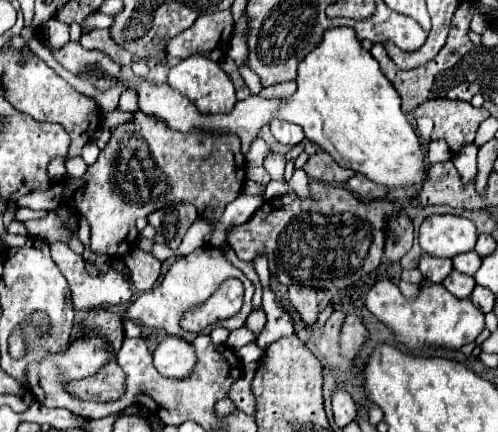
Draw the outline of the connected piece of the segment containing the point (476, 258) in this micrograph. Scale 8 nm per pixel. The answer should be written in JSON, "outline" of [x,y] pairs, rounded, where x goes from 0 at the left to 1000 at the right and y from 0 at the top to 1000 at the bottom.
{"outline":[[[956,581],[924,586],[908,604],[912,604],[912,623],[924,627],[924,632],[936,632],[936,637],[952,637],[968,613],[968,600],[964,600],[964,590]]]}

